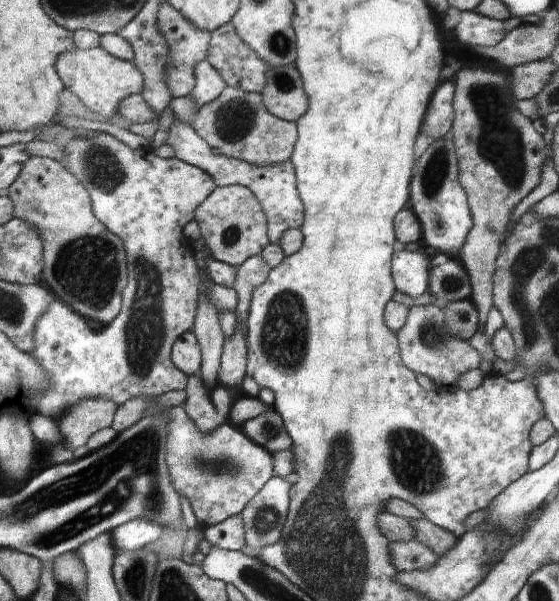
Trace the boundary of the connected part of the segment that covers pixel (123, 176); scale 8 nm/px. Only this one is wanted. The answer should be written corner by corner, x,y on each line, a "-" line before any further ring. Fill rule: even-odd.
108,133
97,137
75,139
64,146
68,162
63,162
72,174
88,189
95,215
122,239
127,257
131,257
131,287
122,297
122,311
105,331
93,331
70,306
53,297
34,327
34,349
29,353
37,360
50,386
30,393
28,407
34,413
57,421
71,406
84,399
111,399
118,407
131,398
156,398
171,390
185,390
189,377
171,359
175,341
192,329
197,317
198,297
209,292
209,299
219,310
235,311
238,305
236,289
203,282
194,260
194,243
183,234
183,228
195,219
195,213
214,193
214,179
202,168
179,158
161,158
150,148
133,149

